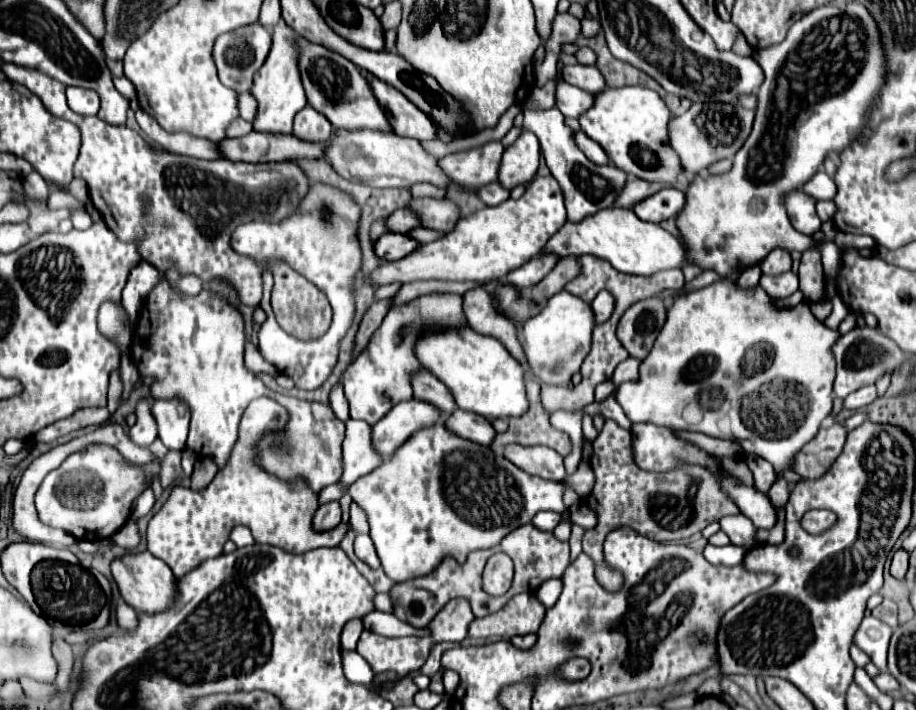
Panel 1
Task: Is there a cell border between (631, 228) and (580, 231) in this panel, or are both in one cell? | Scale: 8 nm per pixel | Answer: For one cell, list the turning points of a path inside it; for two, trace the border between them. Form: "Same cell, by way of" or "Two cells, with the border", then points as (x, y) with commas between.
Same cell, by way of (606, 232)

